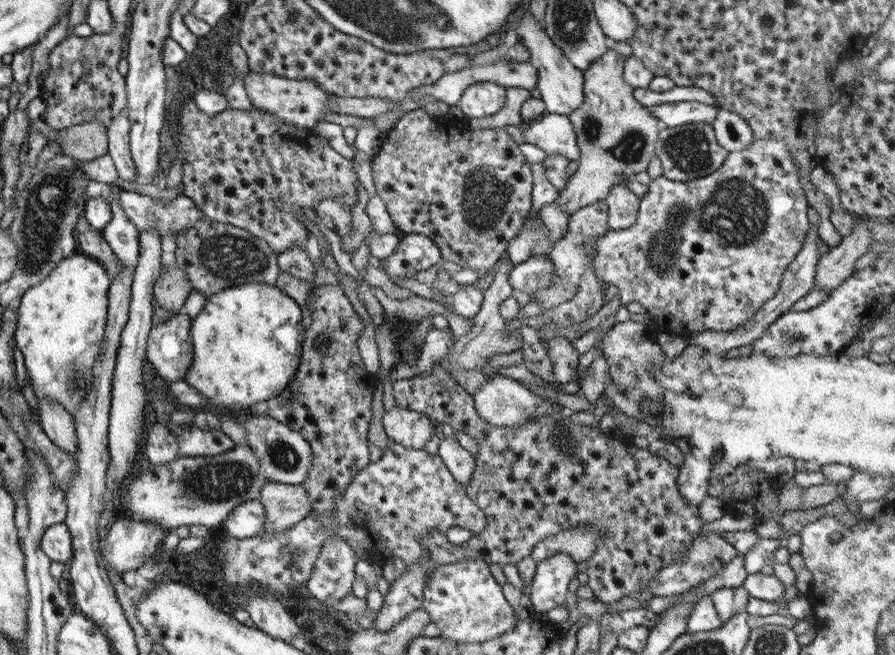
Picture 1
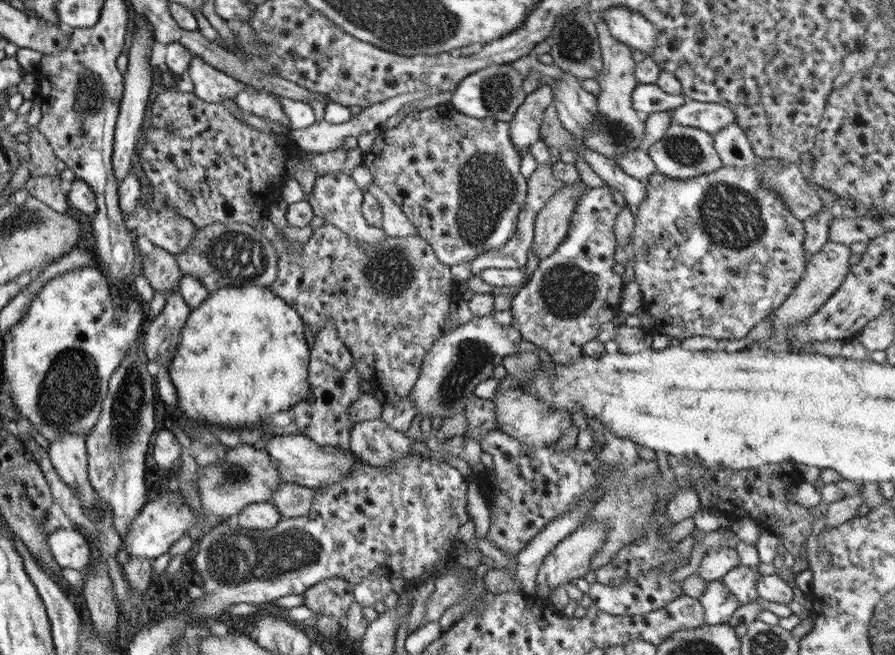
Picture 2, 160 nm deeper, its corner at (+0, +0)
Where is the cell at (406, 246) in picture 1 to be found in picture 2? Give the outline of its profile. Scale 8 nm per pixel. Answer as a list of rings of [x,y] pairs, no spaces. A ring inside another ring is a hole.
[[[324,221],[321,226],[312,230],[311,236],[307,236],[307,240],[301,246],[301,252],[297,254],[291,254],[291,252],[283,252],[283,247],[287,249],[286,244],[281,244],[279,241],[270,241],[273,251],[275,251],[276,258],[276,275],[273,282],[267,287],[275,296],[278,296],[283,300],[287,306],[294,308],[299,315],[301,322],[307,324],[313,337],[323,328],[323,325],[332,320],[335,327],[336,335],[339,340],[347,347],[349,354],[352,358],[353,366],[359,375],[359,390],[360,394],[371,395],[371,386],[373,386],[373,397],[383,405],[385,403],[393,403],[395,400],[400,400],[404,396],[410,394],[413,383],[419,376],[419,369],[421,361],[425,356],[425,353],[431,348],[431,345],[444,333],[443,326],[445,324],[445,318],[450,318],[449,305],[453,302],[453,294],[455,294],[455,286],[453,286],[453,276],[450,273],[450,266],[443,264],[435,258],[433,250],[429,247],[427,242],[418,235],[407,236],[401,238],[385,237],[381,242],[375,241],[374,243],[362,243],[361,241],[354,241],[351,237],[348,237],[344,232],[341,232],[339,228],[332,225],[330,222]],[[283,245],[283,246],[281,246]],[[359,316],[362,316],[364,320],[357,320]]]

